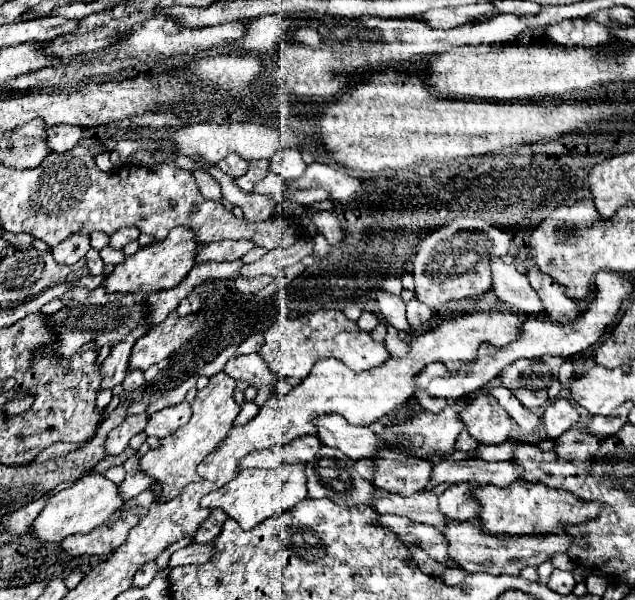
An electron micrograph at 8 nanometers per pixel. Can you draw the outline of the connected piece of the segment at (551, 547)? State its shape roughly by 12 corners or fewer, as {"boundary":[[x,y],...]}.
{"boundary":[[468,523],[444,531],[466,573],[518,575],[554,553],[564,535],[496,539]]}

